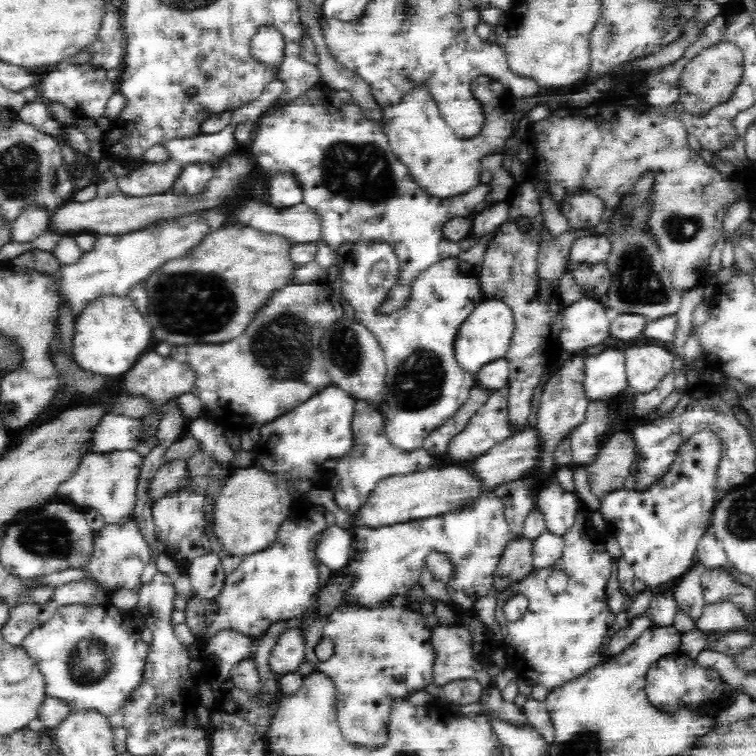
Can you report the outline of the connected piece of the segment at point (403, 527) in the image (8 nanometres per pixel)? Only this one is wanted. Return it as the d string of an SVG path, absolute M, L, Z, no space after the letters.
M492 492L486 493L479 498L478 502L465 509L394 525L370 527L362 524L354 526L351 532L353 534L351 555L346 567L357 570L357 581L353 589L347 592L347 602L376 606L376 604L388 600L392 594L409 592L411 585L421 574L428 550L435 548L446 555L450 565L452 565L452 574L450 574L450 580L445 583L445 586L449 594L448 603L458 614L475 612L474 604L479 598L485 596L493 586L492 572L498 564L498 558L500 558L500 552L504 550L504 544L512 538L512 532L505 517L504 505Z

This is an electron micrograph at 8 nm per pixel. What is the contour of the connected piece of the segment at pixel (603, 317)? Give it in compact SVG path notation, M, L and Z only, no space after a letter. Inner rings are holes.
M582 297L571 306L563 306L561 314L558 340L563 354L596 346L611 338L612 314L600 299Z

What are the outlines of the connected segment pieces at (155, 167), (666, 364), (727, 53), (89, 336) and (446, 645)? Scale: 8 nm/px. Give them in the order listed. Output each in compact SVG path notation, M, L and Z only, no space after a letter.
M146 163L126 176L116 180L118 189L126 196L141 197L168 193L180 172L181 163Z
M642 339L634 346L624 348L624 366L627 374L627 388L623 396L633 398L636 394L646 394L656 388L658 382L672 371L674 351Z
M721 43L702 50L684 69L681 76L681 102L690 112L700 112L712 108L716 102L722 102L730 96L732 88L742 74L742 51L733 43Z
M128 295L122 298L118 297L100 297L93 300L80 318L75 322L75 335L73 340L73 353L75 362L84 370L94 374L104 374L104 376L120 376L128 372L134 363L148 350L154 347L154 338L152 328L146 322L146 318L140 314L140 310L134 305L134 300Z
M438 627L433 632L433 645L436 651L436 658L434 661L434 674L433 683L440 687L443 687L449 682L455 680L462 680L468 678L474 678L487 687L490 684L490 678L487 673L487 668L480 664L480 661L474 658L476 653L476 647L470 641L466 633L457 627Z

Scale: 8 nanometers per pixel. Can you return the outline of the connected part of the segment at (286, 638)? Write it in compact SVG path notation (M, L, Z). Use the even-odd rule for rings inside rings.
M286 629L278 636L276 644L268 654L268 667L278 676L296 673L298 665L304 661L304 645L298 629Z

